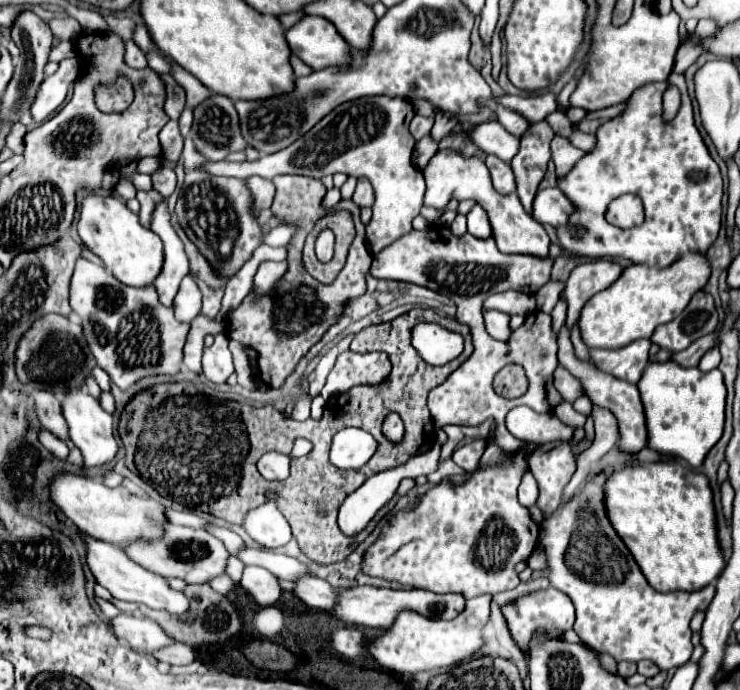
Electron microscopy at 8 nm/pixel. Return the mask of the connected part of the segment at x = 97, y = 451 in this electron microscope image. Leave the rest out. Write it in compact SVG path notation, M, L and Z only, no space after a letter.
M70 390L66 400L62 402L62 414L70 426L70 440L80 448L86 468L104 466L116 458L118 442L114 438L112 416L102 410L102 406L86 390Z

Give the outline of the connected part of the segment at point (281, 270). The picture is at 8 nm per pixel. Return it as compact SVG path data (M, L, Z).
M264 261L258 266L256 278L254 278L254 288L252 294L256 298L262 298L262 294L272 294L272 288L276 288L276 282L284 278L288 270L288 262Z

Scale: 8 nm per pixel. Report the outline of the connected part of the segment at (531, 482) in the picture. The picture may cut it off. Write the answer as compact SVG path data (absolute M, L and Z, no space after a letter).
M530 470L524 472L522 476L522 482L520 482L520 488L518 488L518 500L522 506L532 506L536 504L536 498L538 498L538 486L536 486L536 480L532 478Z

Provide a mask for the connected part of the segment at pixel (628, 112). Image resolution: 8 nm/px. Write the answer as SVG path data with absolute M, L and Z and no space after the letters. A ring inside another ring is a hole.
M676 72L670 74L668 82L654 82L654 84L642 86L640 90L634 90L632 98L628 98L626 102L626 108L612 120L606 120L596 130L596 146L584 158L580 158L580 162L576 162L576 166L568 174L564 174L564 178L558 178L558 188L574 206L574 212L570 214L570 224L576 224L576 226L582 224L586 228L586 234L580 240L574 240L570 236L570 230L564 226L556 228L560 246L568 252L588 256L588 258L622 258L634 264L666 268L690 252L706 254L706 250L716 242L718 232L722 228L722 196L724 196L722 174L718 164L708 154L708 148L698 128L694 126L692 102L686 92L684 76ZM666 84L676 84L682 94L680 110L668 122L662 118L662 92L666 90ZM692 170L704 172L708 174L708 178L702 182L690 182L688 172ZM622 194L636 194L642 198L644 210L646 210L644 224L622 230L606 222L604 212L608 204Z

